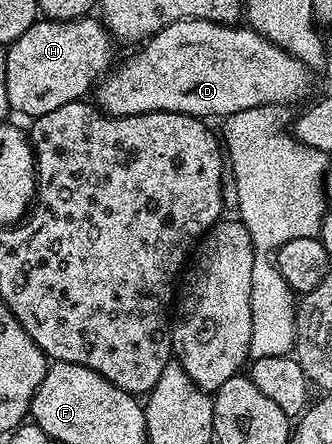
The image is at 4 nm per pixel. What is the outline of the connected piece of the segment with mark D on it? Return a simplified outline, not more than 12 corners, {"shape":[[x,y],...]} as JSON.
{"shape":[[181,18],[98,79],[113,118],[281,108],[312,70],[246,24]]}

